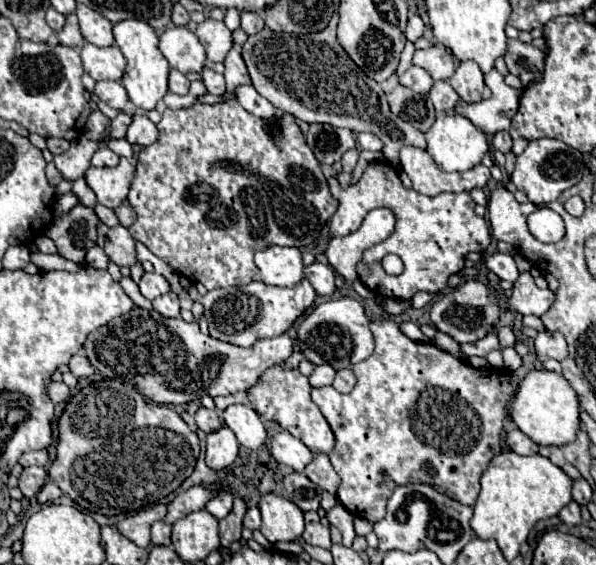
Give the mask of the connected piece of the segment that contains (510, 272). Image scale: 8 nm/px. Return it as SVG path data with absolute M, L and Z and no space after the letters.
M495 252L493 256L483 256L487 268L491 272L495 272L501 280L507 280L507 282L515 282L517 276L519 276L519 270L517 270L517 264L513 260L513 256L509 254L501 254L501 252Z

